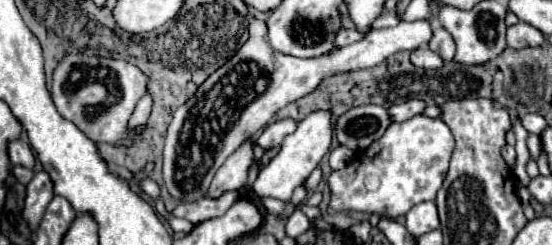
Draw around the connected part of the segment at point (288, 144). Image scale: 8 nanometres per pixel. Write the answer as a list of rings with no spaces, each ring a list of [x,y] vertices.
[[[313,111],[311,115],[307,115],[303,121],[299,121],[295,133],[285,137],[281,151],[265,167],[261,167],[251,187],[253,193],[257,197],[275,197],[281,201],[289,201],[293,195],[293,189],[311,175],[311,171],[319,165],[321,157],[329,151],[331,139],[333,139],[331,111]]]

